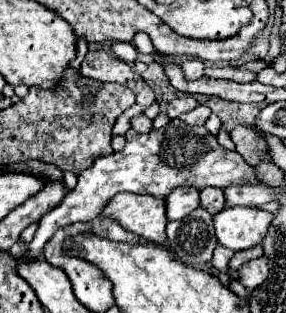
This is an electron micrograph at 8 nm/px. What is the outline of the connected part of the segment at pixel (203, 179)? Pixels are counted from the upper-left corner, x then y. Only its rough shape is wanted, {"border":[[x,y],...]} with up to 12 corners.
{"border":[[206,126],[126,132],[46,216],[20,260],[120,192],[262,184]]}

